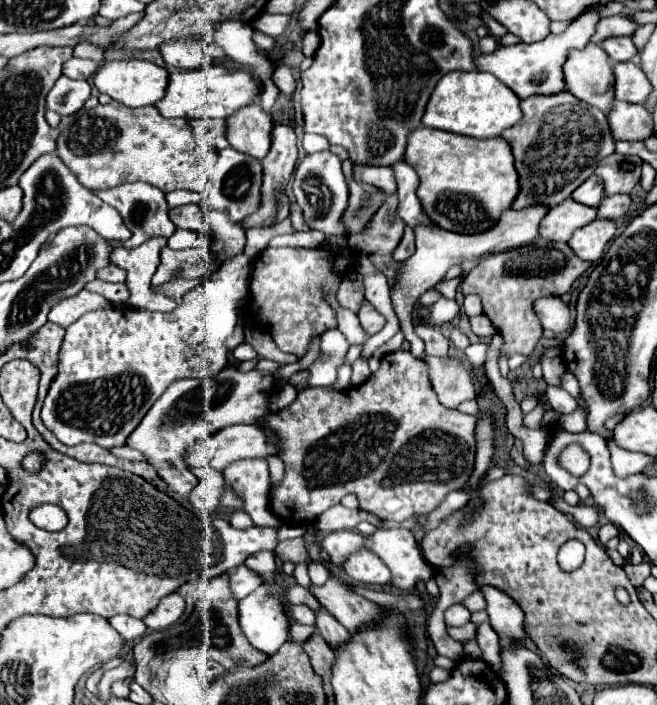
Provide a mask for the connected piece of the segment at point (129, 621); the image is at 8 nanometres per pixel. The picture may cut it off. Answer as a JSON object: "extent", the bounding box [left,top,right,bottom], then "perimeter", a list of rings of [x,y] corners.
{"extent":[109,615,147,641],"perimeter":[[[115,615],[109,619],[109,623],[127,639],[127,641],[135,641],[139,637],[143,637],[147,633],[147,627],[141,619],[129,617],[129,615]]]}

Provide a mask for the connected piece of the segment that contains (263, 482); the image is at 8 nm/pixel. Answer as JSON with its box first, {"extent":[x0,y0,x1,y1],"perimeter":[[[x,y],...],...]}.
{"extent":[223,459,279,527],"perimeter":[[[263,459],[237,461],[223,471],[225,479],[231,479],[231,489],[243,501],[243,509],[249,513],[255,525],[279,527],[279,519],[271,515],[269,505],[265,509],[265,497],[269,493],[269,465]]]}

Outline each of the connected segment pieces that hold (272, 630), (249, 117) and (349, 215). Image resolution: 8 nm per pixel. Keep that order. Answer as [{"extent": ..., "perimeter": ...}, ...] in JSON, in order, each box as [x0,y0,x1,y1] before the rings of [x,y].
[{"extent":[237,585,291,655],"perimeter":[[[263,585],[255,589],[243,601],[239,601],[237,609],[239,609],[241,631],[245,633],[245,637],[257,651],[265,655],[273,655],[289,639],[291,617],[285,613],[285,607],[283,607],[283,587],[281,585],[273,585],[273,587]]]},{"extent":[227,105,271,161],"perimeter":[[[249,105],[227,119],[227,141],[233,149],[261,161],[271,147],[271,129],[271,113],[263,111],[259,105]]]},{"extent":[343,177,385,235],"perimeter":[[[353,177],[349,183],[349,205],[343,215],[343,223],[349,235],[365,231],[369,219],[377,213],[377,207],[385,201],[385,191],[377,191],[377,187],[369,187],[369,183],[357,183]]]}]

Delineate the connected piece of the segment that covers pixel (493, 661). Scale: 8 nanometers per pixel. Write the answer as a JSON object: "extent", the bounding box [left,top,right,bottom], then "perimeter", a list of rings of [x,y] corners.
{"extent":[475,623,501,673],"perimeter":[[[483,623],[477,627],[477,637],[475,637],[485,663],[489,663],[493,667],[493,671],[499,673],[501,667],[501,641],[499,635],[493,631],[493,627],[489,623]]]}

